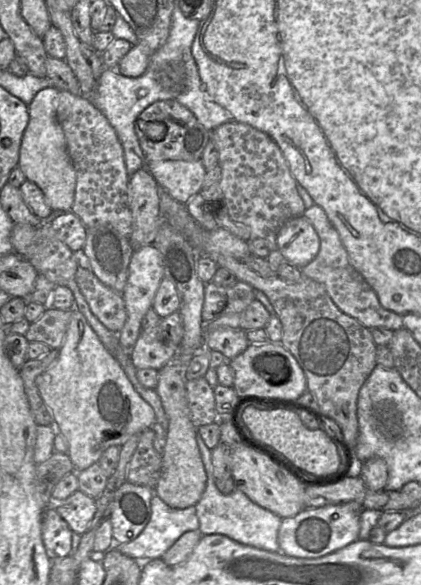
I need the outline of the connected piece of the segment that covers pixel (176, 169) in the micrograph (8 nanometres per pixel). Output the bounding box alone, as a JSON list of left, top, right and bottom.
[147,159,207,204]

